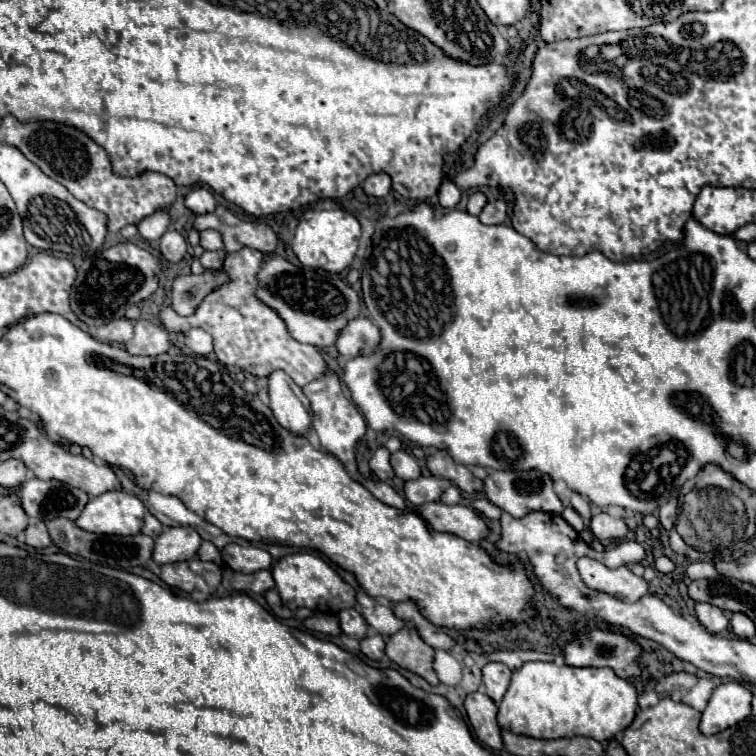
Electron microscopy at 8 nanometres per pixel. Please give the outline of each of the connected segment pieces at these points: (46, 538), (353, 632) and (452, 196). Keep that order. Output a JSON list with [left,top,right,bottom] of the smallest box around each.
[[26,523,52,549],[340,609,368,639],[438,179,462,209]]

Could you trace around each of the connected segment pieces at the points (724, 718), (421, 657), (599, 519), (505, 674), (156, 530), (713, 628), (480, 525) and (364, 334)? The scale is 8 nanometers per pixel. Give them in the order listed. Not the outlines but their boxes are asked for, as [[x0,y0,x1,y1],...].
[[700,681,752,735],[386,627,438,685],[590,513,628,541],[482,663,512,705],[142,513,162,539],[694,603,728,633],[420,503,490,543],[336,317,380,357]]

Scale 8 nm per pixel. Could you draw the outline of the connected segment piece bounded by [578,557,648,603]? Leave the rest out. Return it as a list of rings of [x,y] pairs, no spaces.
[[[584,557],[578,559],[578,571],[586,587],[614,595],[624,603],[634,603],[636,599],[648,595],[648,583],[642,577],[634,575],[624,565],[616,569],[608,569],[600,561]]]

